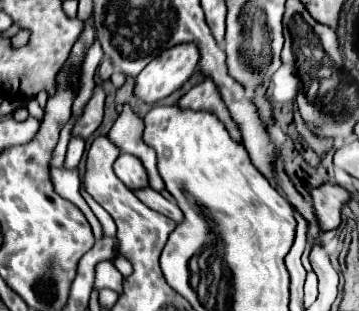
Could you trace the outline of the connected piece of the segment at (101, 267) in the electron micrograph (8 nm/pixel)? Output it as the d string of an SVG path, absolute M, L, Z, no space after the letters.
M101 261L95 265L95 281L93 281L93 289L101 291L101 289L113 289L117 293L121 293L121 279L123 275L115 269L115 265L111 261Z

